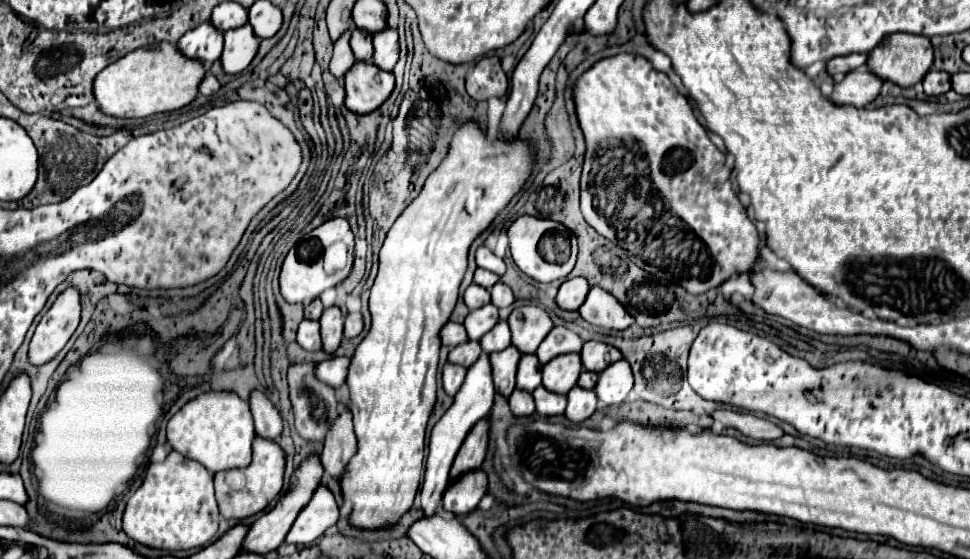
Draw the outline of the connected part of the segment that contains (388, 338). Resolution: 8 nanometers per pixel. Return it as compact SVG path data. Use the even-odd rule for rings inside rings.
M464 123L460 125L460 129L456 131L456 137L452 139L452 145L450 145L450 153L448 157L440 163L440 167L432 173L432 177L428 177L428 181L424 183L420 195L406 207L406 211L396 219L396 223L392 225L392 229L388 231L386 235L386 241L380 249L380 269L378 269L378 277L374 281L374 287L370 291L370 313L372 313L372 327L366 335L366 339L356 347L354 351L354 357L352 357L352 365L350 365L350 371L348 371L348 387L350 387L350 409L352 409L352 415L354 415L354 431L356 431L356 437L358 437L358 451L354 453L354 457L348 461L348 469L344 469L344 475L340 479L340 489L342 489L342 497L346 501L352 503L352 511L350 511L350 525L352 527L358 527L358 529L366 529L366 531L374 531L374 529L386 529L386 527L392 527L396 525L402 515L412 507L414 503L414 497L416 497L416 491L420 487L420 479L422 479L422 471L424 471L424 431L426 431L426 423L428 423L428 417L430 417L430 411L436 403L436 367L438 367L438 351L440 351L440 329L444 327L444 323L450 319L450 313L456 305L456 299L458 299L458 287L460 287L460 281L464 277L464 269L466 269L466 255L468 255L468 249L472 245L472 241L492 223L492 219L510 203L510 199L520 191L520 187L524 185L524 181L528 179L530 175L530 169L532 169L532 161L534 161L534 155L532 155L532 149L526 141L518 139L518 141L512 141L512 143L504 143L504 141L498 141L498 139L488 139L480 127L476 123ZM476 189L482 189L484 195L480 197L480 203L478 203L478 209L476 213L472 215L466 215L464 213L464 205L468 201L468 197L476 191Z

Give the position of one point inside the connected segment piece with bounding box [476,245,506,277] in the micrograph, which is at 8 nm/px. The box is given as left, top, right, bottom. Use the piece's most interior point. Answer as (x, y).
(485, 258)

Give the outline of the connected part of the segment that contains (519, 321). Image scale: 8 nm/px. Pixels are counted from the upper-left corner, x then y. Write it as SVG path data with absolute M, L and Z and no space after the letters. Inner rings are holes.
M536 305L514 309L508 323L512 329L512 345L516 345L520 353L536 353L538 345L554 327L548 313Z

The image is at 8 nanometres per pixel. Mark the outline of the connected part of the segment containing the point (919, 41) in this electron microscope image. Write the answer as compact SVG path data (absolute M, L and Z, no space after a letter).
M894 33L882 45L878 45L868 57L868 67L872 69L872 73L900 87L912 87L918 81L922 81L922 77L930 71L932 63L934 63L934 49L932 49L930 39L922 35L910 35L910 33L908 35Z

